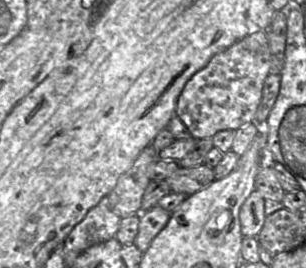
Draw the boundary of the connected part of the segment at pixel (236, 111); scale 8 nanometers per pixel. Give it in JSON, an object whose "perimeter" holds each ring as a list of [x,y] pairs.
{"perimeter":[[[266,32],[249,34],[213,56],[204,68],[189,79],[178,97],[175,116],[196,140],[212,138],[222,130],[235,131],[253,122],[270,67],[271,53]]]}

